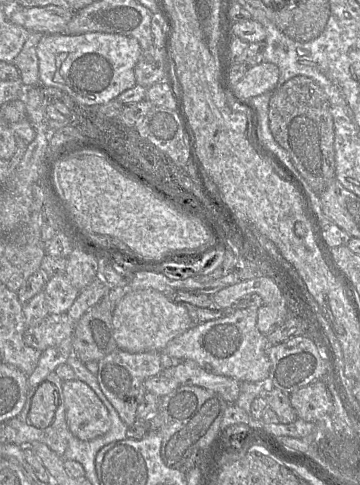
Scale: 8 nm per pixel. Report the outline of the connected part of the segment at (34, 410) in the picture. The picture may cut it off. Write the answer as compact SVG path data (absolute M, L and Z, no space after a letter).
M43 381L37 386L37 390L32 398L29 421L32 426L44 429L53 421L58 395L54 386L48 381Z

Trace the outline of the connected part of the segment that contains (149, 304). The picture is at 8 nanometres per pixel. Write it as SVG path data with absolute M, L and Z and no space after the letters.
M137 290L126 294L116 305L112 315L116 346L129 353L163 352L170 341L192 326L188 310L156 290Z

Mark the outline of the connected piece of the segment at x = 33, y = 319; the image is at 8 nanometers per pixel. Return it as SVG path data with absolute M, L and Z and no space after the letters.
M43 290L22 304L22 312L26 326L23 341L29 347L43 352L72 336L74 324L69 320L67 313L48 313Z

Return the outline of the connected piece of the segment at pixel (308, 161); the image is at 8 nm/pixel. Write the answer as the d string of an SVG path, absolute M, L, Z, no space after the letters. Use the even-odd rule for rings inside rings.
M295 76L273 91L268 117L274 139L287 151L295 169L319 196L336 179L334 124L327 95L311 78Z

